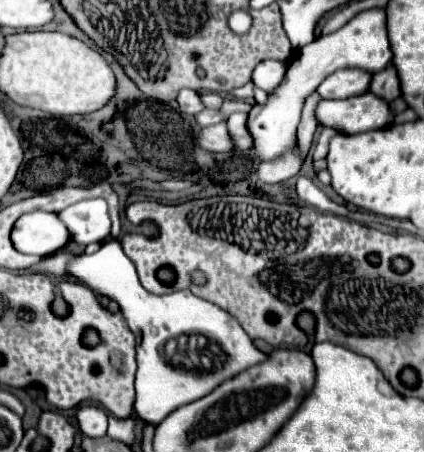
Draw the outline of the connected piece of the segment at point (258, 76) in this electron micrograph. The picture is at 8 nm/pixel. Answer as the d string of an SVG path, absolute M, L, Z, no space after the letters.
M265 60L255 68L253 82L255 82L255 86L259 86L265 92L273 92L279 86L279 82L285 78L285 70L287 70L285 62Z

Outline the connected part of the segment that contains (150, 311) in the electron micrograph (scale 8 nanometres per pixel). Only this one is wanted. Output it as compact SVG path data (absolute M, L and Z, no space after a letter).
M117 239L105 242L91 256L77 256L69 262L67 272L97 294L115 300L135 336L141 330L136 346L135 414L145 424L157 426L179 406L207 396L227 378L265 360L241 324L219 306L191 294L191 290L161 296L147 292Z

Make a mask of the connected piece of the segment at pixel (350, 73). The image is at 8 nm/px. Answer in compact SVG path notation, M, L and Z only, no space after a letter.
M339 70L333 72L317 92L323 98L351 98L357 94L365 94L369 90L369 78L373 74L365 74L365 70Z

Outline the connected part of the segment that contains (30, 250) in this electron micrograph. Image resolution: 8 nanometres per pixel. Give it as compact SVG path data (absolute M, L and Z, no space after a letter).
M29 212L13 226L11 240L19 252L45 258L69 242L69 230L55 212Z

